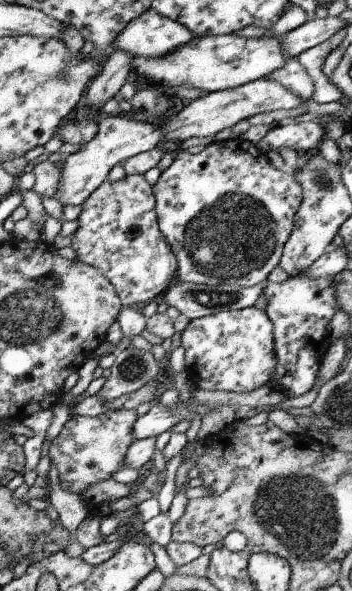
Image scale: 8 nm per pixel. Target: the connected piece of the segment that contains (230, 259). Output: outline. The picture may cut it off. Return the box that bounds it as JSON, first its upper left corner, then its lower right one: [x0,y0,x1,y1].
[151,140,302,288]

